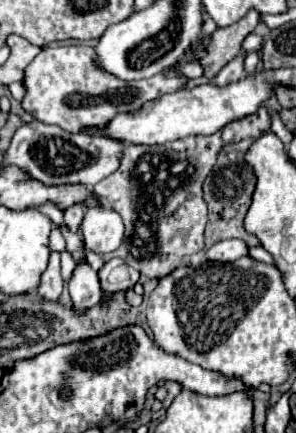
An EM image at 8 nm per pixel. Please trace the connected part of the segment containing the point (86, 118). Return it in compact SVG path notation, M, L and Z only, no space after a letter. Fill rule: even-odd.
M207 16L202 25L199 45L193 51L187 51L177 65L163 69L155 77L141 79L141 81L121 81L111 73L105 73L97 65L97 53L89 45L67 45L67 47L43 47L41 53L29 63L25 69L25 87L27 95L23 99L23 109L31 113L41 123L59 125L63 131L81 133L83 129L103 129L117 113L131 113L141 109L147 101L153 101L165 93L173 93L183 89L189 79L179 73L179 67L191 63L195 59L205 57L205 47L211 41L211 35L217 29L216 23Z

